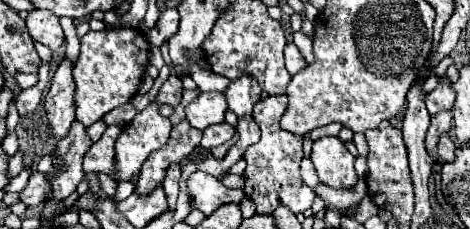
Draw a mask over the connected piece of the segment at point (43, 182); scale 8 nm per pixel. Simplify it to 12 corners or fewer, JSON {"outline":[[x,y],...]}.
{"outline":[[34,170],[20,192],[26,206],[46,202],[50,176]]}

